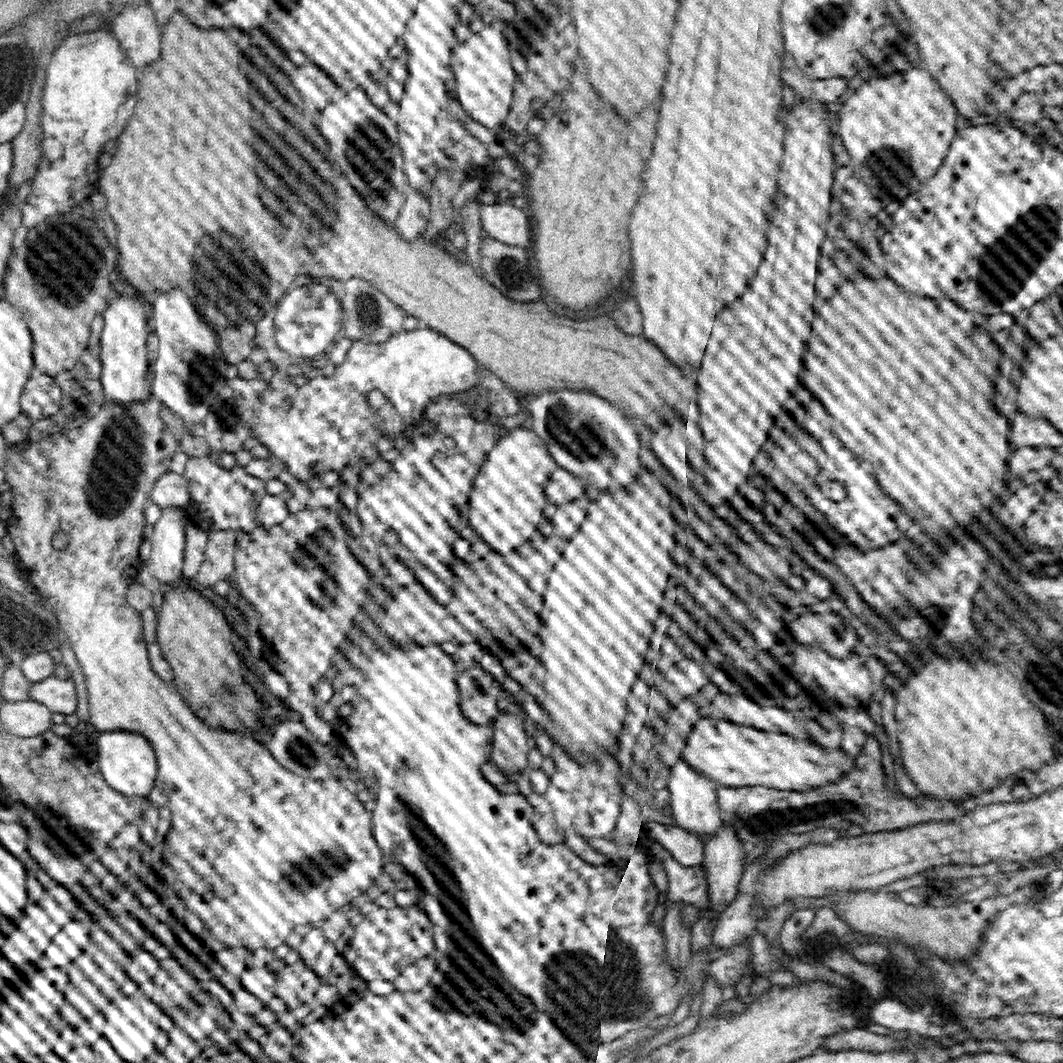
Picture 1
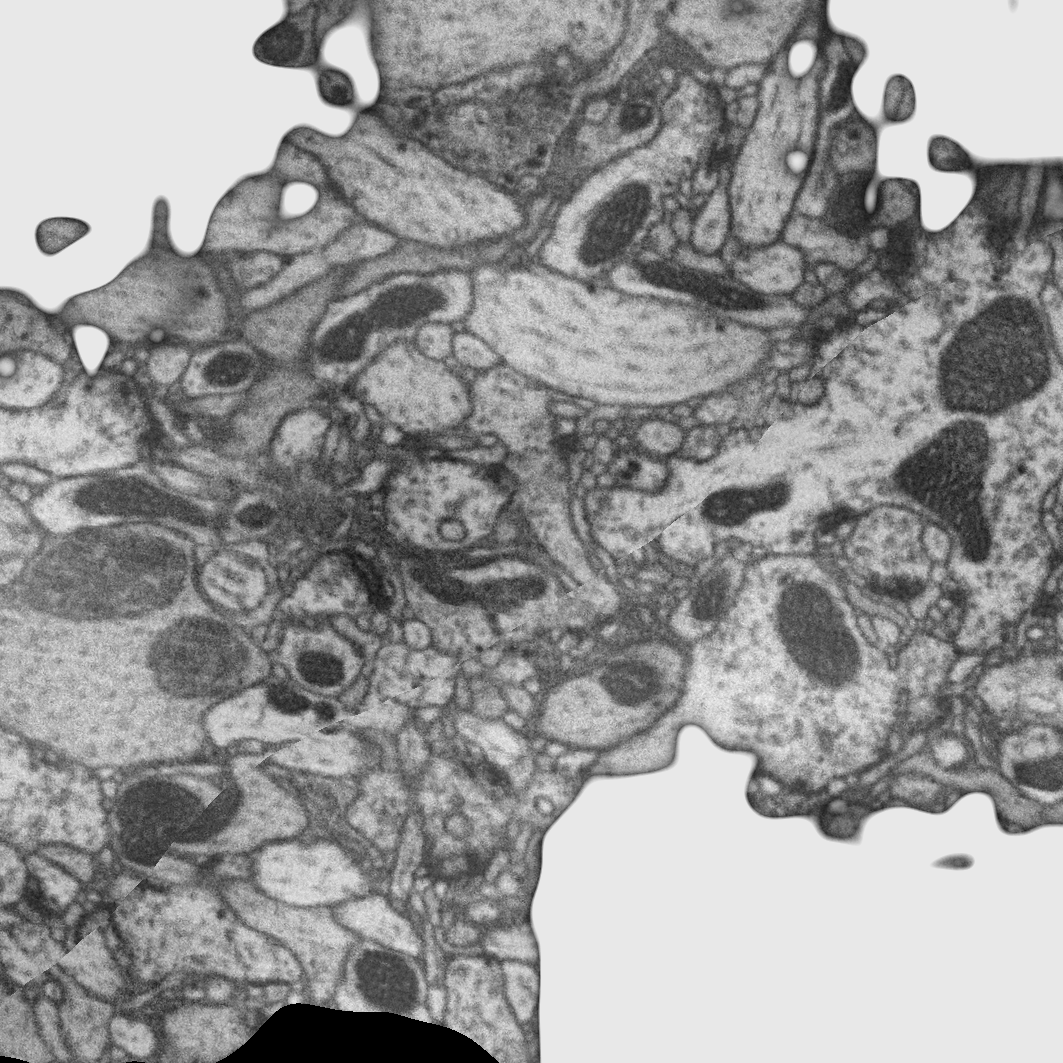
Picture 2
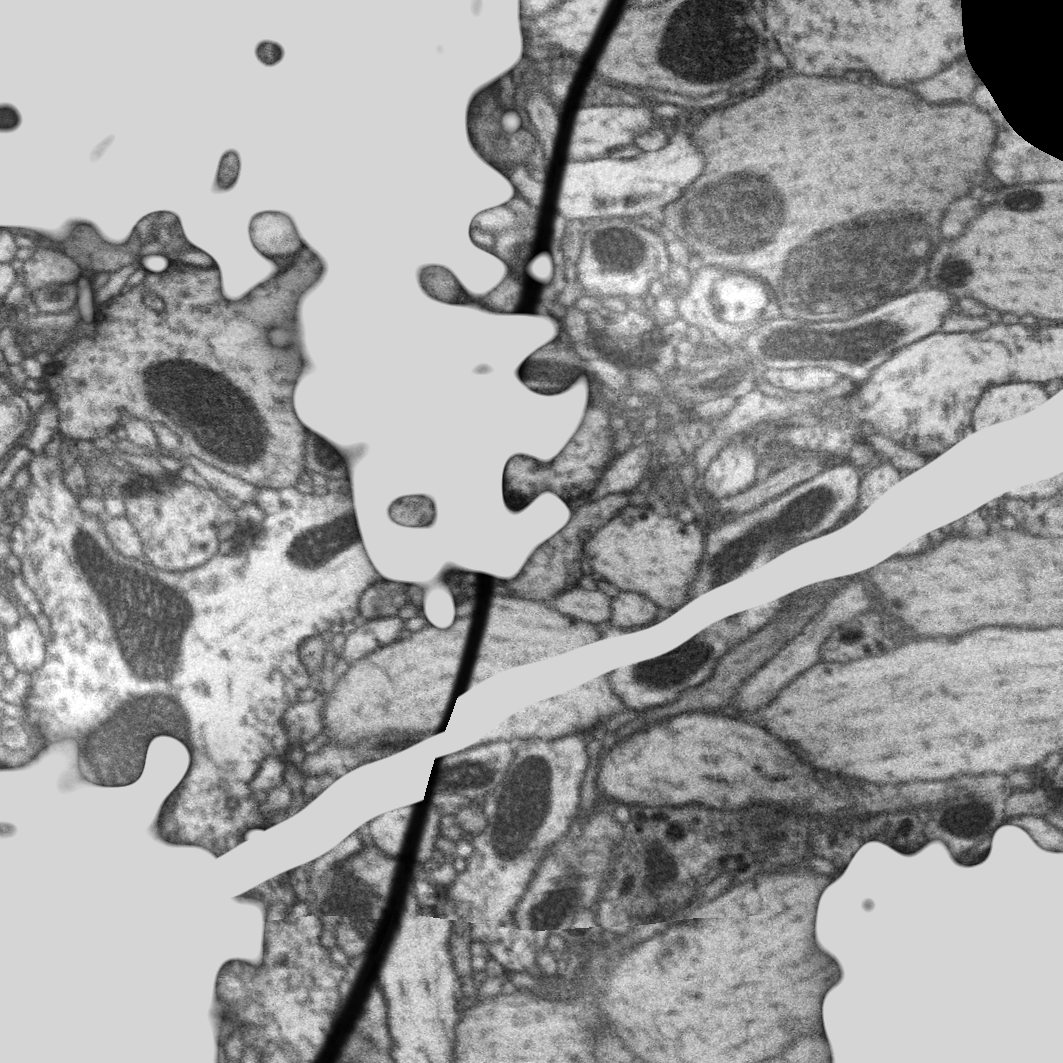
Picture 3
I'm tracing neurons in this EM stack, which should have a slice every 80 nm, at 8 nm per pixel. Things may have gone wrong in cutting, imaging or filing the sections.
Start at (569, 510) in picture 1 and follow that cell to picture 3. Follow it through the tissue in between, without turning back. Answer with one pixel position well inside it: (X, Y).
(578, 602)

